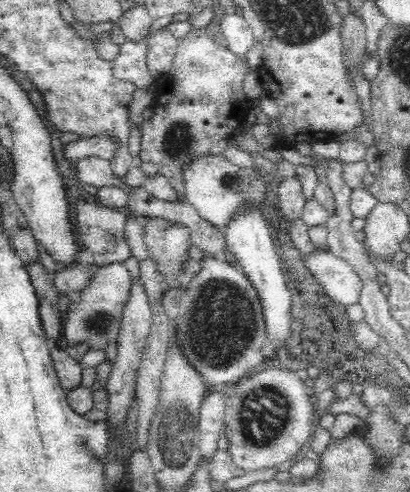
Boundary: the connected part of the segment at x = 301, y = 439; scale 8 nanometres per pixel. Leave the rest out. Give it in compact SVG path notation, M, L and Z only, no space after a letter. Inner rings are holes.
M276 366L254 371L250 376L242 377L231 387L231 394L225 402L224 436L227 438L227 451L232 457L232 463L244 472L254 472L274 468L286 460L300 455L302 448L307 444L308 436L313 431L312 404L308 388L297 375L297 371Z

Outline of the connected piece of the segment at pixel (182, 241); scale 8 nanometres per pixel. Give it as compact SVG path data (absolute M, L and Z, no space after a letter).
M160 217L141 218L146 227L145 241L149 250L149 258L157 262L157 269L169 284L176 288L186 284L191 274L184 272L182 264L188 260L190 231L182 224L171 224Z

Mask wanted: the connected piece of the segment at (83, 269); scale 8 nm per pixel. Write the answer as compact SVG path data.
M76 260L70 266L62 266L60 263L55 264L55 272L53 281L56 290L61 295L73 297L78 300L78 296L73 295L74 292L82 290L88 282L97 266L96 262L86 262Z

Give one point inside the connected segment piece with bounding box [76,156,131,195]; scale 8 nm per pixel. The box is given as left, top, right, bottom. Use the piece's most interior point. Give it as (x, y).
(94, 171)

